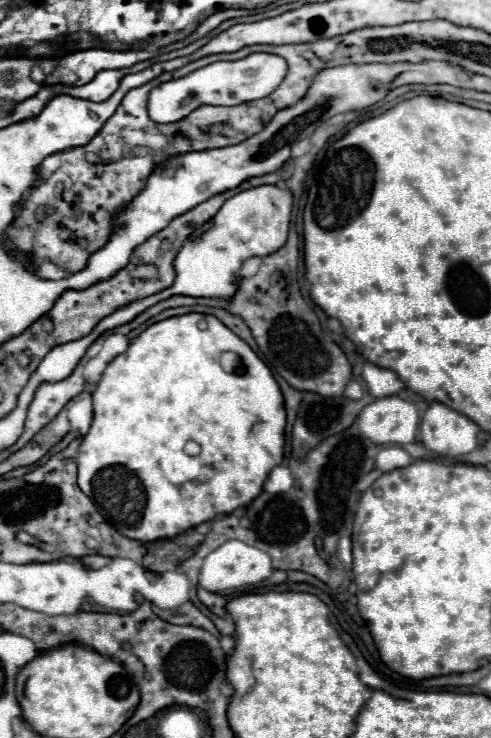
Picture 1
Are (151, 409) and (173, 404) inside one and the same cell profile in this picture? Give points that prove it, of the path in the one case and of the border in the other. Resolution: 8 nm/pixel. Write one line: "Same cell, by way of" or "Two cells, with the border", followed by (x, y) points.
Same cell, by way of (167, 411)

